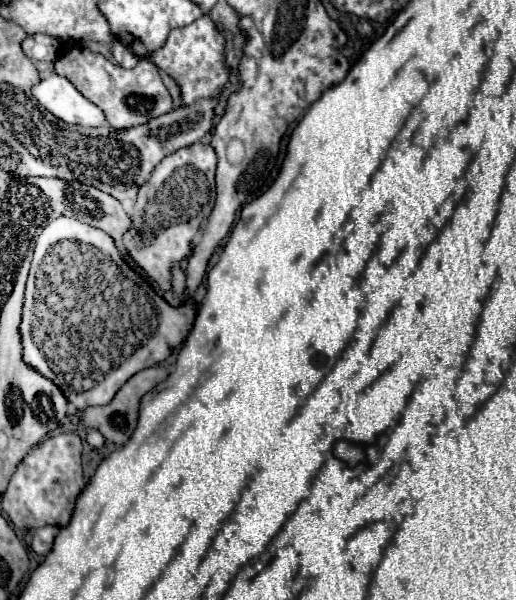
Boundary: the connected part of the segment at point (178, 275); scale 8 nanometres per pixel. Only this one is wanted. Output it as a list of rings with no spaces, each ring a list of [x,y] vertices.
[[[172,267],[172,287],[168,291],[160,291],[160,295],[172,305],[180,305],[184,297],[184,271],[180,267]]]

